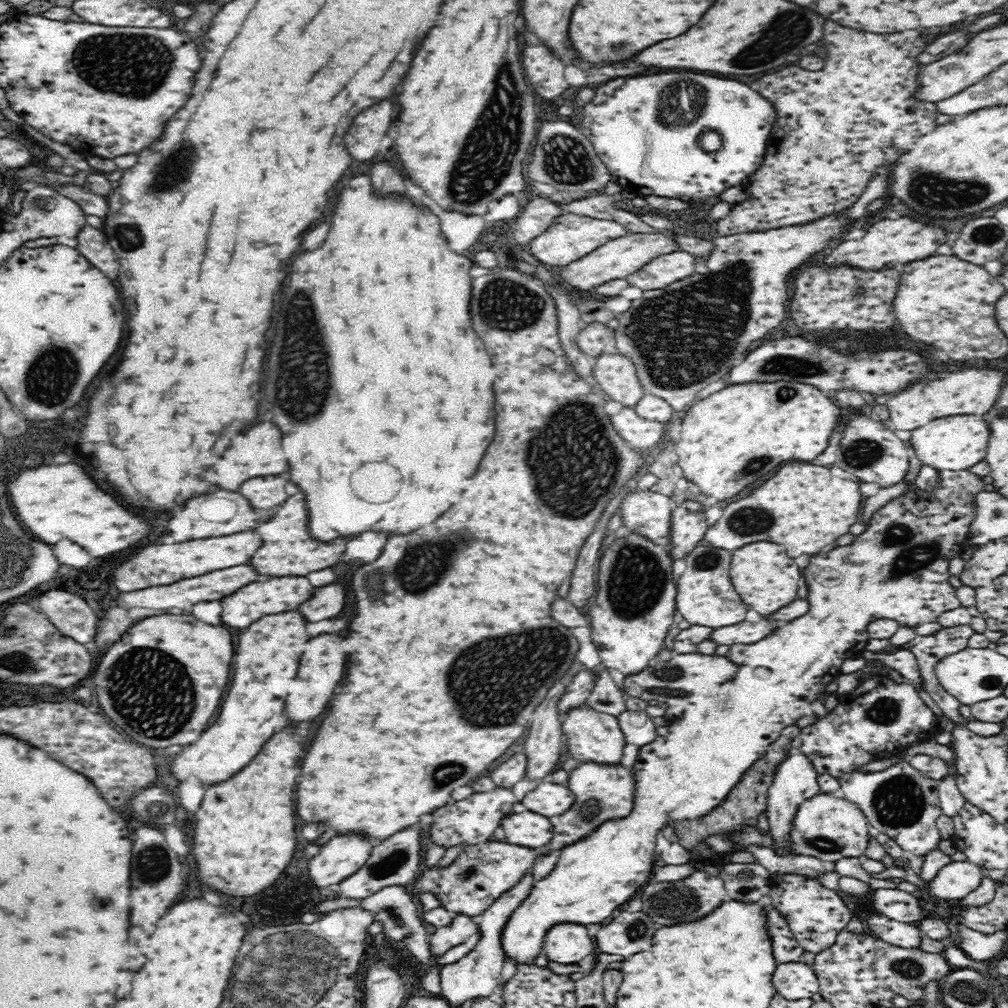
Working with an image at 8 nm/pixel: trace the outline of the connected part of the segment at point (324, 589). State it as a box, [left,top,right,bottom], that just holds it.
[298,581,346,622]

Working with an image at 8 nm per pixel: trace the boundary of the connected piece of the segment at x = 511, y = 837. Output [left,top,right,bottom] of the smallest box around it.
[501,810,553,849]

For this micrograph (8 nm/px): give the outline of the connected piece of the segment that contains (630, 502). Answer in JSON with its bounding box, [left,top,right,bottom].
[621,490,672,544]

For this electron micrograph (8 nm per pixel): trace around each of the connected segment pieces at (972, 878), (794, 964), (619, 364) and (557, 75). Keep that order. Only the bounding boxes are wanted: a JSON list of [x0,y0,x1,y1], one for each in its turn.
[[926,861,982,899],[773,960,819,1000],[593,351,645,407],[522,46,568,102]]

